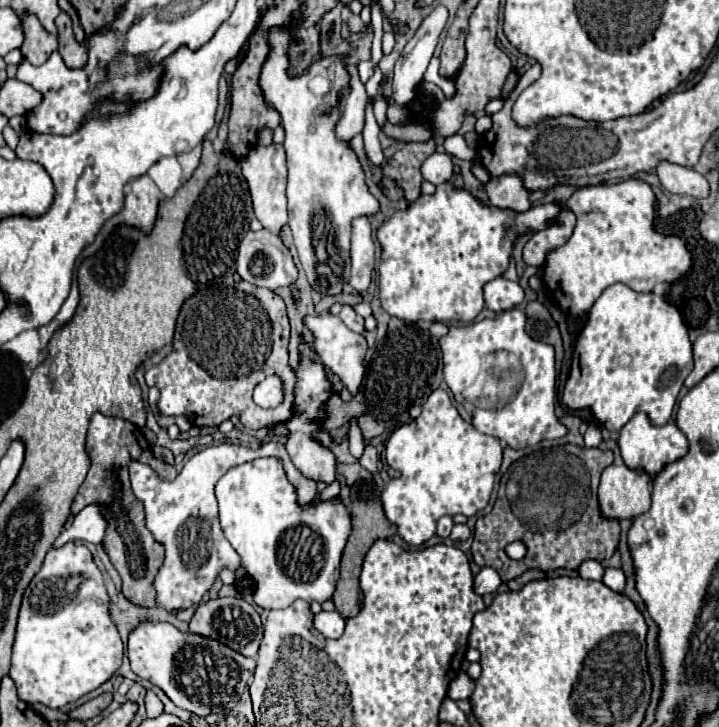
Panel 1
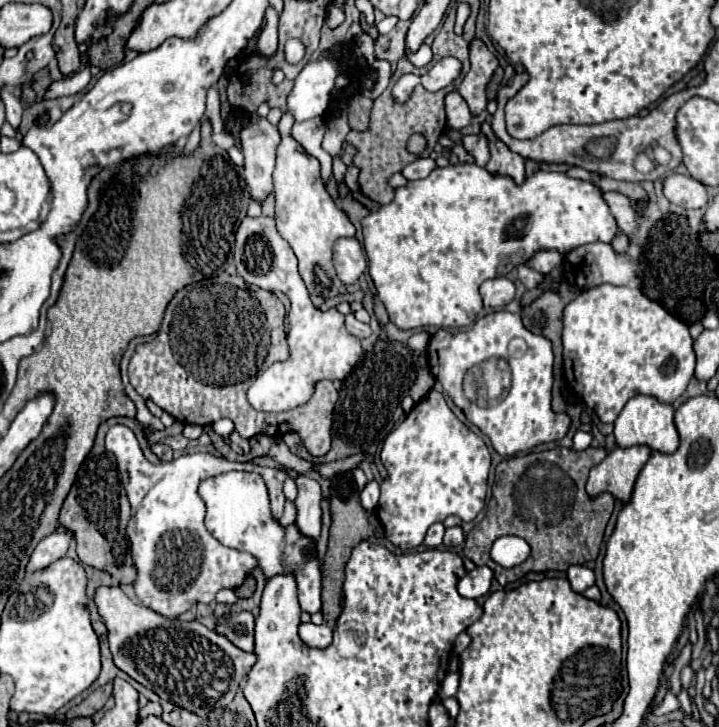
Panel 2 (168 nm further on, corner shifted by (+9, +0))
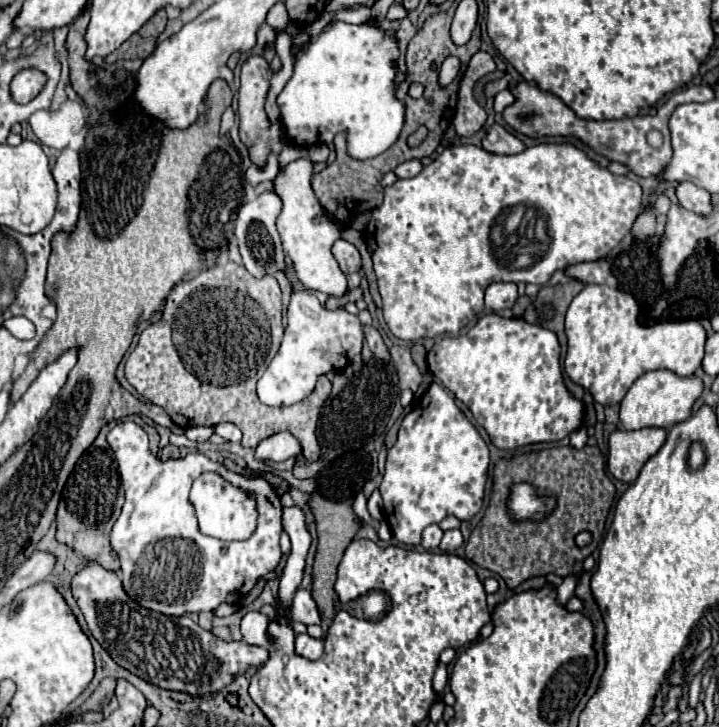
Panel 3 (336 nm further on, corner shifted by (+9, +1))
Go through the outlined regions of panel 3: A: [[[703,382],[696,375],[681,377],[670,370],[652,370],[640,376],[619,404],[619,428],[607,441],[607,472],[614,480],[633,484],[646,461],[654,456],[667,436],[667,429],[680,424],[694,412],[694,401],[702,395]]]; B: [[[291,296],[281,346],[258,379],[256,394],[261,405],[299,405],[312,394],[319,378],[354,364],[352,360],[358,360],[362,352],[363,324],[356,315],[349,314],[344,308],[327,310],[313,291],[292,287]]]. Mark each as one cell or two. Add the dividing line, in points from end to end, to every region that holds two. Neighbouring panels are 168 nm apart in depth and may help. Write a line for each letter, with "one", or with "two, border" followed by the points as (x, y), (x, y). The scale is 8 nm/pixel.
A: two, border (619, 427), (630, 430), (644, 427), (666, 429)
B: one

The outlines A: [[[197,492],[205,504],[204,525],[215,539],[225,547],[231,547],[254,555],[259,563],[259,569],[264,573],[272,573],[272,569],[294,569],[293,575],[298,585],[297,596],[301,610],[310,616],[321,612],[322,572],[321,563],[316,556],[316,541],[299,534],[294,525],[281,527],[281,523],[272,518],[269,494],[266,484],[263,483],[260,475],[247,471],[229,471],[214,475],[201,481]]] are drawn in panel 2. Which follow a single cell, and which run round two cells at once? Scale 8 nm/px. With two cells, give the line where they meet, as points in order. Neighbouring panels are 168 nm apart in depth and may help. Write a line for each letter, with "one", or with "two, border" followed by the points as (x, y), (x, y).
A: one

